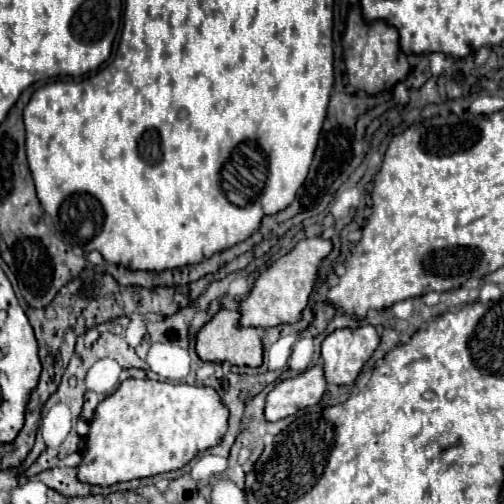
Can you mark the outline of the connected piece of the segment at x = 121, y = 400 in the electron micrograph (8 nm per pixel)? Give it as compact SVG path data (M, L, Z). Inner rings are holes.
M124 380L118 390L108 396L106 400L102 400L96 408L96 414L90 422L90 432L86 434L86 446L84 446L84 460L78 466L78 478L86 484L98 484L98 486L112 486L118 482L126 482L126 480L134 480L134 478L146 478L146 476L156 476L156 474L164 474L164 472L172 472L172 470L180 470L182 466L186 466L194 456L198 456L200 452L218 446L222 442L222 438L228 432L228 408L222 402L220 394L214 388L208 386L196 386L196 384L170 384L170 382L160 382L160 380Z

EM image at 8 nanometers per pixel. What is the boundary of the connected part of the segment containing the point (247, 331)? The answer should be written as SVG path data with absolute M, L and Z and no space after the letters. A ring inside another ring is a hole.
M222 308L200 332L196 338L196 352L202 360L210 362L230 362L234 366L252 366L258 368L262 364L262 336L256 328L244 328L240 322L240 314Z

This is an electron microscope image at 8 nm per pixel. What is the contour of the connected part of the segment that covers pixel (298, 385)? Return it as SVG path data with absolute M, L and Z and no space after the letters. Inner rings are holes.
M312 366L292 380L280 382L266 398L266 418L270 422L296 414L302 408L314 406L328 392L322 366Z

